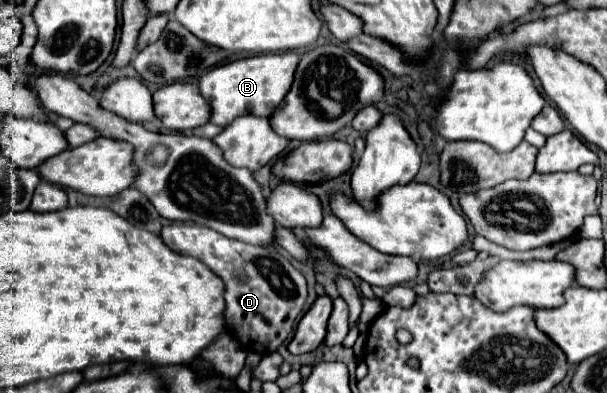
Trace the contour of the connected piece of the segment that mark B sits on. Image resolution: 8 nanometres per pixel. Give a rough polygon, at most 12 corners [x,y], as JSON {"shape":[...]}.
{"shape":[[263,54],[201,76],[211,122],[271,116],[299,56]]}

